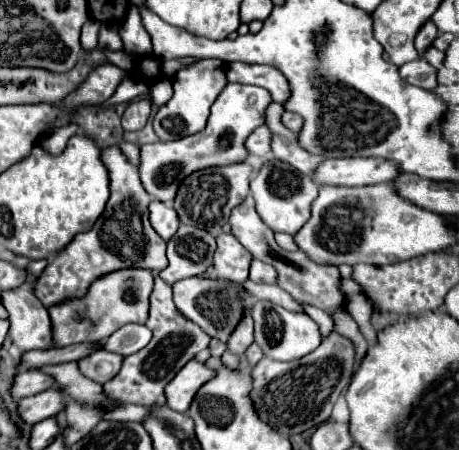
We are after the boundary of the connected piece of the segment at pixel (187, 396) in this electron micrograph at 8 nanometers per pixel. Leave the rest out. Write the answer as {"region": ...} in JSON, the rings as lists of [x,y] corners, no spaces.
{"region":[[[189,361],[165,387],[167,407],[173,411],[179,411],[179,413],[187,413],[187,409],[195,397],[195,391],[199,391],[199,387],[203,383],[207,383],[207,379],[211,379],[211,375],[213,375],[213,371],[207,369],[203,363]]]}

